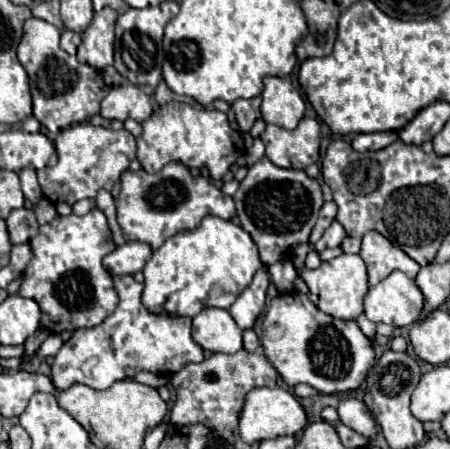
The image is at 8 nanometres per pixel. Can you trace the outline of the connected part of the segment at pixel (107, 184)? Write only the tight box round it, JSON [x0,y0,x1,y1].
[37,123,137,205]

